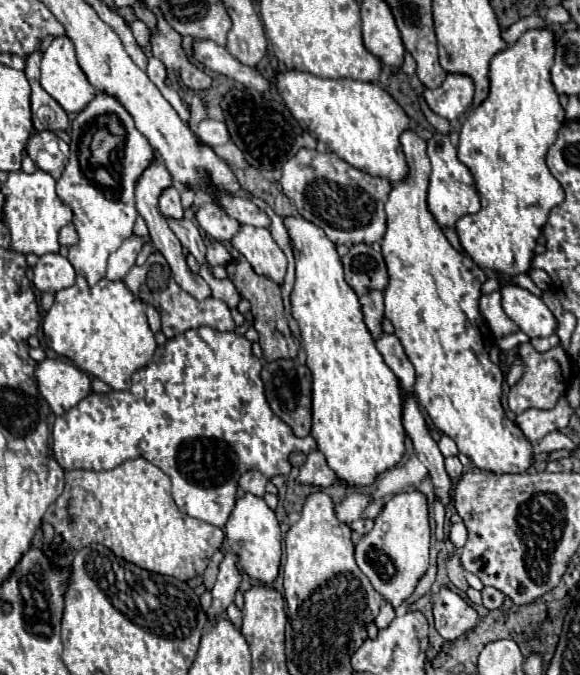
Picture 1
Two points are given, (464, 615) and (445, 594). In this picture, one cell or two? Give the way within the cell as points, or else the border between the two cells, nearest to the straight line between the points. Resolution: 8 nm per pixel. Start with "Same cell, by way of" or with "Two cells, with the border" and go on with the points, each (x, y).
Same cell, by way of (456, 605)

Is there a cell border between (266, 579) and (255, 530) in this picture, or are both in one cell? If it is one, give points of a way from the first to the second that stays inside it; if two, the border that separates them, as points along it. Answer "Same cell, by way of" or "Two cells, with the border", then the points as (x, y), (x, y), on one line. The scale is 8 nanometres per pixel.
Same cell, by way of (270, 572), (270, 557)

